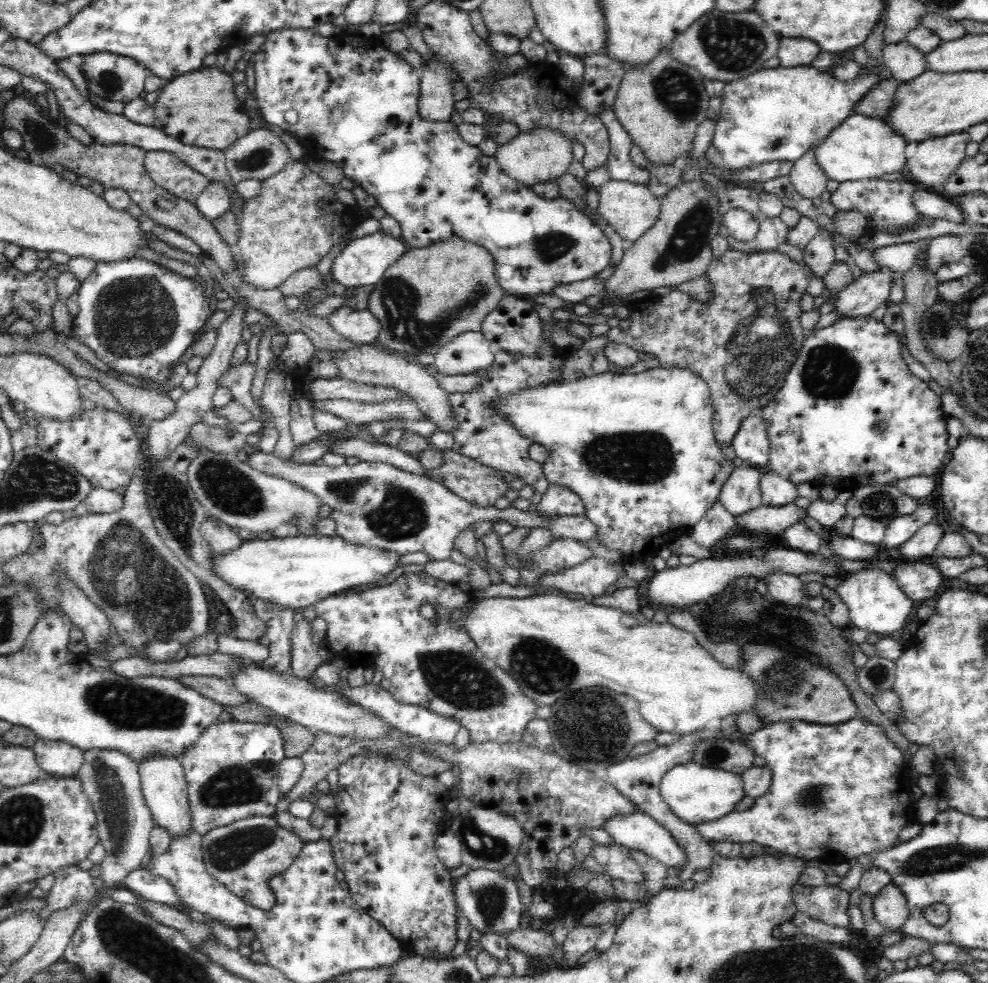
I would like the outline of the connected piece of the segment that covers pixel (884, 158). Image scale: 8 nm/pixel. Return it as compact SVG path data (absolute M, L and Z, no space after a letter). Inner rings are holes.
M852 114L816 148L815 160L829 180L839 183L880 179L884 174L902 172L907 162L904 157L906 146L904 138L893 134L883 119Z

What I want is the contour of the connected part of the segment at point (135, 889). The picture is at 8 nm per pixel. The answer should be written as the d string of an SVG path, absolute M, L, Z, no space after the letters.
M141 867L130 871L124 877L124 886L141 898L174 907L178 911L186 913L190 908L182 902L174 885L167 878L156 876Z

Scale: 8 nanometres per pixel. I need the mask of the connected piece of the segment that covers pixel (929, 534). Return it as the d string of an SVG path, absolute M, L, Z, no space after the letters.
M932 521L920 527L912 538L908 538L903 545L897 546L900 556L908 556L907 561L920 562L928 560L935 551L942 538L942 529Z

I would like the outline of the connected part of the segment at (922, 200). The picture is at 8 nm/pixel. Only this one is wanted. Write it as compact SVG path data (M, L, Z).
M918 187L913 194L913 203L917 211L924 216L940 220L948 220L956 224L966 222L961 206L956 201L932 189Z

